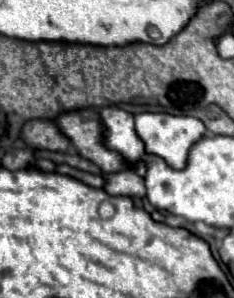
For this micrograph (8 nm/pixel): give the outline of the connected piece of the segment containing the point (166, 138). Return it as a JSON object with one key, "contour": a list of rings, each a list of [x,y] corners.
{"contour":[[[151,112],[135,116],[135,130],[145,150],[163,158],[171,168],[183,168],[193,142],[205,136],[205,126],[193,116]]]}

